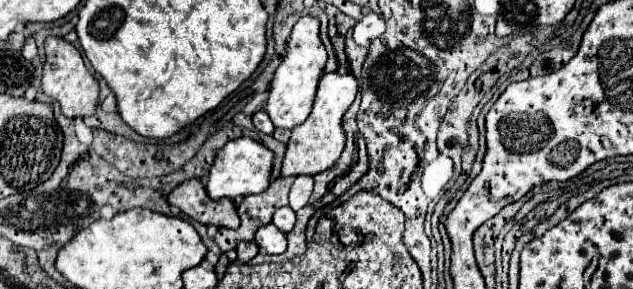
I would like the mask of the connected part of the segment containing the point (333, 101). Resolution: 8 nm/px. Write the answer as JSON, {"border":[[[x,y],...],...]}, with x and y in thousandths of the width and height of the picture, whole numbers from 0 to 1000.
{"border":[[[521,249],[506,270],[493,394],[483,408],[483,422],[461,443],[461,471],[452,498],[452,540],[449,540],[442,602],[449,602],[449,609],[474,609],[474,602],[496,609],[509,588],[518,588],[518,574],[524,574],[531,561],[531,547],[543,519],[543,484],[547,484],[543,443],[540,443],[540,401],[559,353],[562,318],[566,318],[566,284],[556,256]]]}

